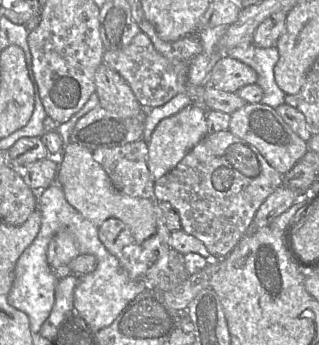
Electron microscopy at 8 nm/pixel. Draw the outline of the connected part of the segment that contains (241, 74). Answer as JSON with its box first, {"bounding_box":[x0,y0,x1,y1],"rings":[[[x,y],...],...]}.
{"bounding_box":[208,57,258,93],"rings":[[[221,57],[211,70],[208,85],[219,90],[236,93],[240,88],[256,84],[258,75],[247,64],[231,58]]]}

